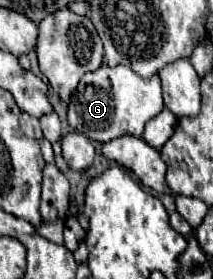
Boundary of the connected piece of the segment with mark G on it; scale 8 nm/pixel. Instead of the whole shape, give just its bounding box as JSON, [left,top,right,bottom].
[68,65,164,143]

